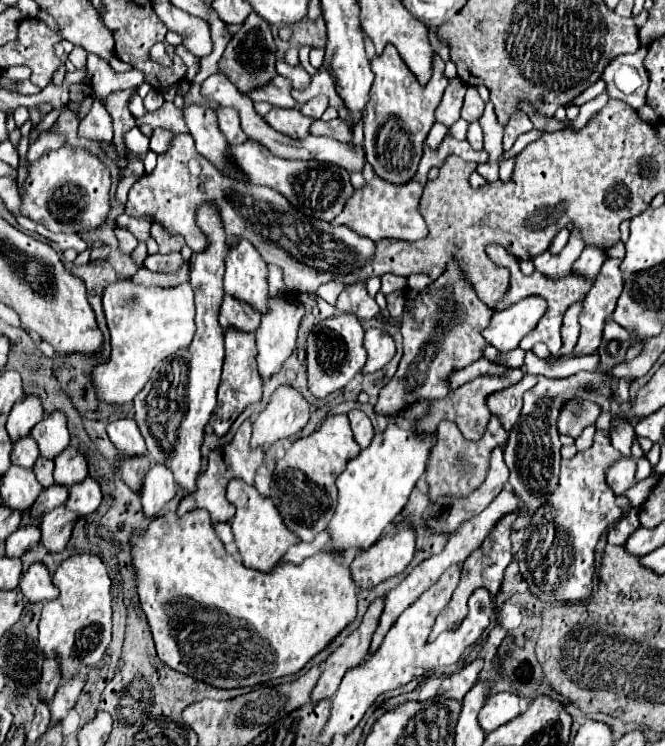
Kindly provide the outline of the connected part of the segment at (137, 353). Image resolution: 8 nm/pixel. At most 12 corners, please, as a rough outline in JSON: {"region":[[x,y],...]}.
{"region":[[116,281],[98,399],[132,403],[194,337],[194,291]]}

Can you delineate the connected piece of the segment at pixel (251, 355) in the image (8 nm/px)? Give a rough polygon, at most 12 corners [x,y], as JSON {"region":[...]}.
{"region":[[228,327],[218,405],[222,437],[246,405],[260,401],[254,333]]}

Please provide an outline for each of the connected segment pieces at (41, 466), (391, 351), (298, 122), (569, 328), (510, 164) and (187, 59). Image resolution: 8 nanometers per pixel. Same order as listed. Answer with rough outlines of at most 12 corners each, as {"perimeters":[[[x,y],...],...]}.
{"perimeters":[[[48,459],[34,463],[34,475],[42,487],[50,487],[54,463]],[[368,329],[364,373],[382,369],[396,355],[386,329]],[[274,107],[264,119],[284,135],[304,139],[314,121],[298,109]],[[582,301],[568,307],[562,325],[562,349],[566,355],[576,347],[580,333],[578,315]],[[515,157],[500,163],[499,179],[510,181]],[[176,45],[174,53],[186,63],[188,73],[186,81],[198,73],[200,59],[184,49]]]}

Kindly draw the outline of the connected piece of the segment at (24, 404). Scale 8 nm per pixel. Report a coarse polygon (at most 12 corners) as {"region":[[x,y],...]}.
{"region":[[38,397],[18,401],[6,423],[10,441],[26,437],[42,419]]}

